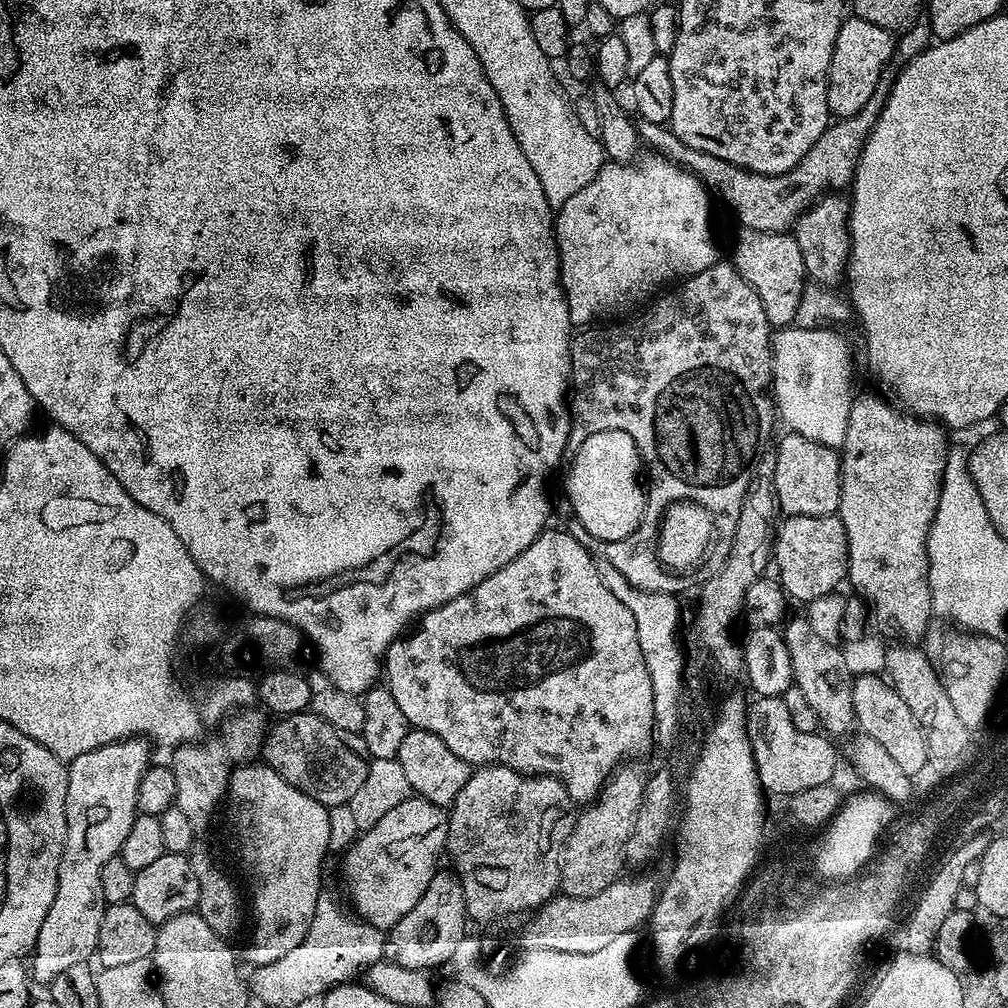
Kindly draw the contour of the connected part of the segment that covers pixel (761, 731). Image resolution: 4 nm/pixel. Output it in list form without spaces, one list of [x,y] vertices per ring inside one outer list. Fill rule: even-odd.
[[[756,696],[747,705],[748,741],[754,754],[760,787],[765,793],[781,798],[811,790],[813,786],[833,783],[836,772],[836,748],[827,735],[819,731],[803,732],[794,726],[790,710],[779,696]]]

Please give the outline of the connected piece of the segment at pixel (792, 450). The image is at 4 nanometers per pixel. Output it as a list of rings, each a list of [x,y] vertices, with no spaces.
[[[789,431],[788,436],[780,440],[780,445],[774,448],[774,490],[776,503],[781,513],[788,516],[834,516],[840,510],[840,465],[842,456],[837,449],[827,448],[810,438],[802,438],[802,434]]]

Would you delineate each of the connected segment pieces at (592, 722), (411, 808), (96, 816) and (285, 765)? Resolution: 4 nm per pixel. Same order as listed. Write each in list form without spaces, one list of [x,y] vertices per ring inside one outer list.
[[[551,528],[534,538],[534,542],[530,542],[530,546],[526,546],[526,550],[522,550],[514,562],[490,574],[490,578],[478,582],[478,586],[466,594],[432,608],[419,617],[411,631],[397,636],[389,646],[382,661],[382,672],[386,677],[386,687],[390,694],[394,694],[398,707],[402,709],[402,714],[406,714],[412,728],[438,734],[438,738],[442,738],[442,742],[446,742],[446,746],[450,746],[450,750],[454,750],[454,754],[458,754],[458,758],[470,766],[504,764],[526,776],[553,776],[555,780],[564,783],[573,802],[584,806],[600,795],[609,776],[618,767],[616,759],[619,756],[640,756],[643,752],[653,751],[654,689],[651,686],[650,671],[642,658],[634,614],[614,598],[610,590],[606,590],[606,582],[598,578],[596,560],[589,545],[578,542],[578,538],[566,530],[560,529],[559,532]]]
[[[415,794],[408,800],[399,803],[394,810],[387,811],[375,825],[365,832],[360,832],[349,844],[344,856],[344,884],[348,887],[348,896],[352,899],[351,911],[368,924],[381,930],[391,930],[414,906],[418,906],[418,898],[426,894],[426,886],[430,886],[430,878],[438,871],[436,864],[440,855],[445,855],[448,847],[448,812],[434,802],[424,800]]]
[[[129,738],[90,750],[90,754],[78,754],[68,765],[68,785],[66,786],[66,846],[58,870],[58,886],[50,911],[38,930],[36,947],[31,953],[30,976],[43,986],[64,978],[70,966],[91,961],[98,942],[98,926],[102,926],[102,914],[106,907],[102,894],[102,866],[110,858],[119,856],[130,826],[134,826],[138,815],[138,786],[150,767],[148,760],[149,741],[144,738]]]
[[[312,711],[299,712],[293,716],[285,716],[275,721],[277,724],[267,729],[262,749],[263,763],[273,768],[290,786],[302,790],[302,794],[310,794],[327,809],[347,805],[354,794],[366,781],[370,757],[364,745],[363,735],[346,730],[338,730],[338,726],[330,726],[330,722],[322,722]]]

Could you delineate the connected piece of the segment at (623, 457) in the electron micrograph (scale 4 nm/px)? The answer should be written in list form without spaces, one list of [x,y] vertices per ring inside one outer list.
[[[606,429],[588,436],[577,445],[575,452],[576,456],[566,478],[566,500],[572,507],[573,515],[578,517],[580,527],[587,530],[593,541],[625,540],[643,522],[647,510],[647,493],[639,480],[640,476],[642,478],[642,457],[634,438],[622,430]]]

